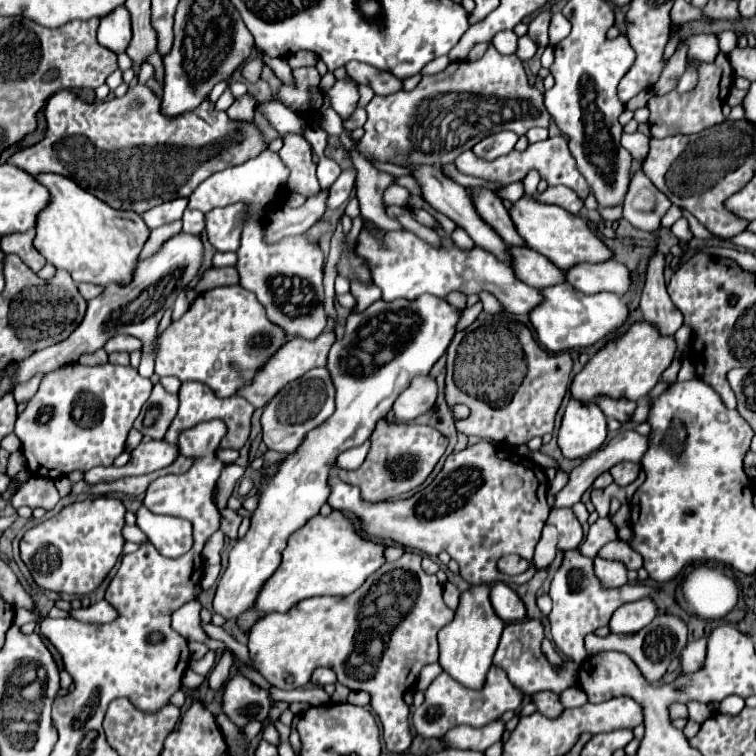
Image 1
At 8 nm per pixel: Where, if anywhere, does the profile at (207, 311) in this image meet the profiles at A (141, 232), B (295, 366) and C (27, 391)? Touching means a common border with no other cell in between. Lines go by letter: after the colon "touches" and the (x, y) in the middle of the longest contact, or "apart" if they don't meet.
A: apart
B: touches (259, 368)
C: apart

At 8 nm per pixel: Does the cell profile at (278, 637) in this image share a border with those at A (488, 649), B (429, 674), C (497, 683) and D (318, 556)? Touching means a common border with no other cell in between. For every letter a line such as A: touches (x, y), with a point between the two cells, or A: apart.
A: touches (437, 635)
B: touches (420, 672)
C: touches (411, 725)
D: touches (327, 595)

